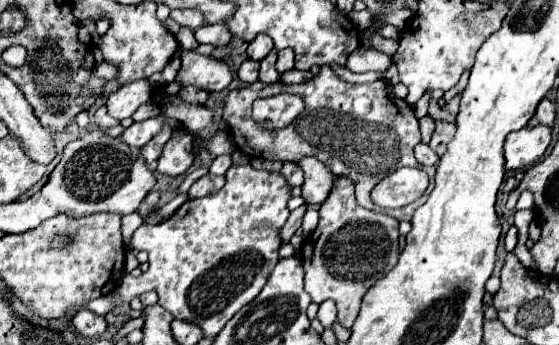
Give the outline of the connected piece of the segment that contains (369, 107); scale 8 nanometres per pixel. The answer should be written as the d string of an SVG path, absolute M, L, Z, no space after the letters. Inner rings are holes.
M322 67L320 75L316 75L308 83L300 85L266 85L266 83L252 83L248 87L234 89L229 92L229 97L224 101L224 119L230 125L230 135L234 139L234 145L248 157L262 157L262 159L272 159L272 161L298 161L304 155L318 157L336 177L344 175L350 177L356 185L356 201L364 209L372 211L382 211L380 207L370 203L370 183L380 183L384 179L384 173L392 173L398 167L418 167L416 157L414 157L414 145L420 143L420 129L418 129L418 119L414 115L414 109L398 99L394 95L392 83L380 79L374 83L364 83L364 85L354 85L342 81L330 67ZM280 93L294 93L304 99L304 111L284 129L264 129L252 119L252 103L260 97L270 97L270 95L280 95Z

